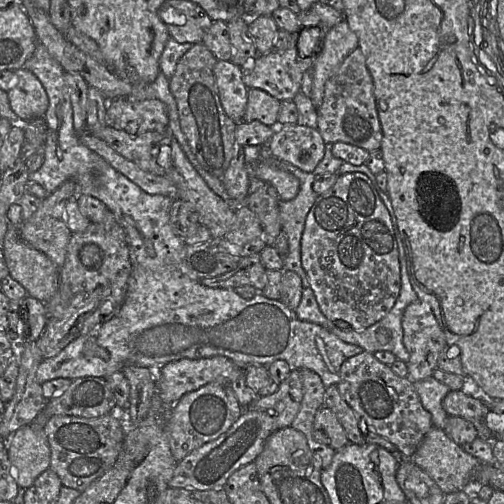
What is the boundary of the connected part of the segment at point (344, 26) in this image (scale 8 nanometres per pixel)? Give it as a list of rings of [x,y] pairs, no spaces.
[[[345,19],[337,23],[324,37],[322,50],[314,63],[314,80],[310,96],[317,109],[323,102],[327,80],[358,46],[358,36]]]

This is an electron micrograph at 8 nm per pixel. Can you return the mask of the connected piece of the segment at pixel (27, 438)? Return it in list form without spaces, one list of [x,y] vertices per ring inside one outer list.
[[[24,426],[7,440],[12,476],[19,487],[29,488],[50,466],[50,447],[44,430]]]

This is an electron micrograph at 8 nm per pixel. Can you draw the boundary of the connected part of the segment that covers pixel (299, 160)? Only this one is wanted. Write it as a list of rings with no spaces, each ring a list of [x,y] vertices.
[[[297,123],[279,125],[265,147],[273,158],[313,172],[325,155],[326,143],[318,129]]]

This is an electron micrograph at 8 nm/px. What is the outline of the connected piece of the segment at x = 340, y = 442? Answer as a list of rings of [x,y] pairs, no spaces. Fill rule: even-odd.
[[[324,405],[318,409],[315,415],[313,437],[335,451],[350,443],[336,415]]]

